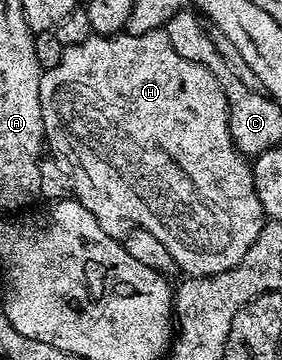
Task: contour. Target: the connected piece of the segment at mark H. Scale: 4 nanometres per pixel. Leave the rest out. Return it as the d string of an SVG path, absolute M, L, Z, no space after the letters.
M154 29L145 35L129 35L127 32L114 35L93 35L76 45L68 45L61 55L57 67L42 70L39 79L41 95L41 115L43 116L43 135L52 154L58 155L71 171L74 196L101 223L105 235L122 239L133 229L144 229L149 235L165 243L165 251L175 260L176 266L189 277L212 277L221 271L229 271L245 259L245 251L253 247L253 239L261 235L265 220L261 199L257 199L257 187L253 183L252 162L240 153L231 142L229 127L229 107L227 96L221 83L201 63L177 55L169 35L163 29Z

